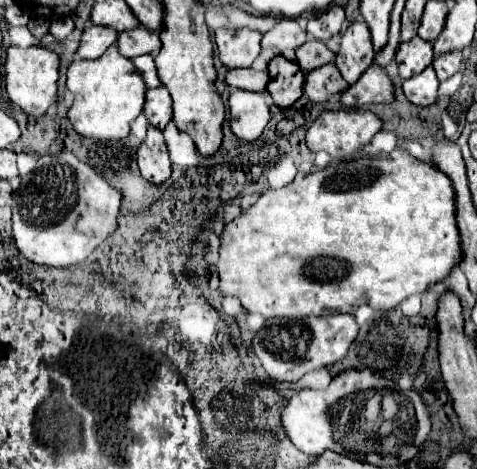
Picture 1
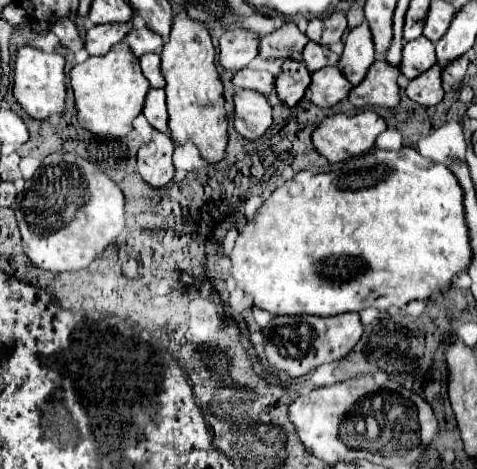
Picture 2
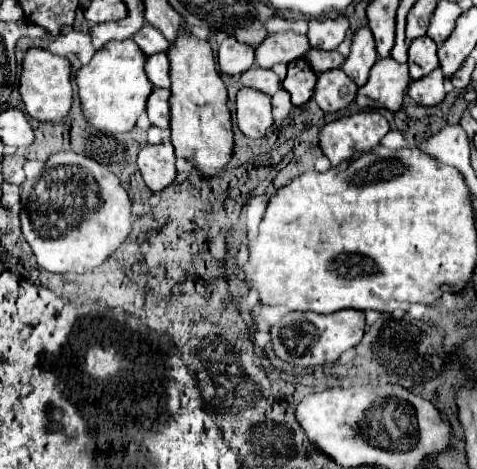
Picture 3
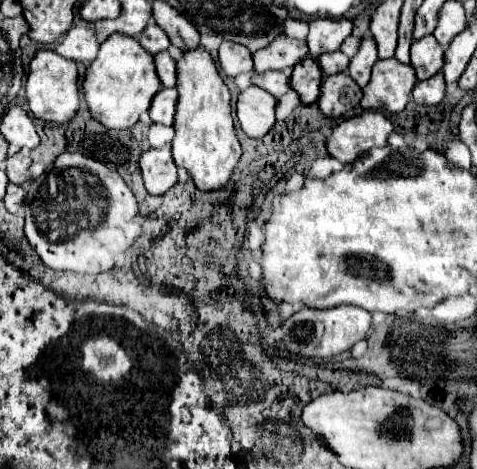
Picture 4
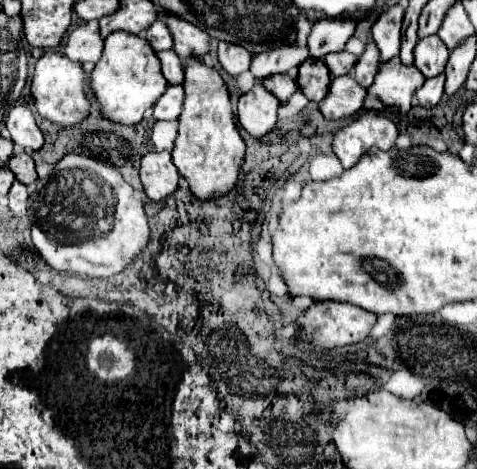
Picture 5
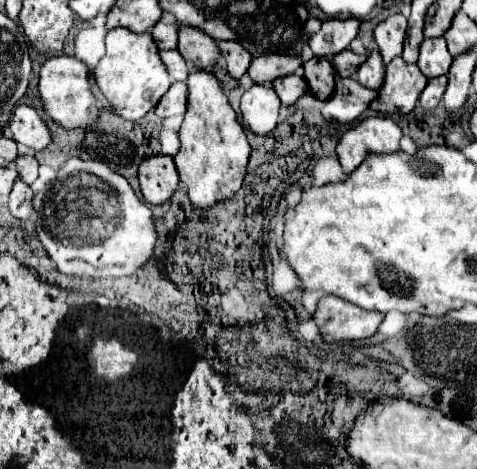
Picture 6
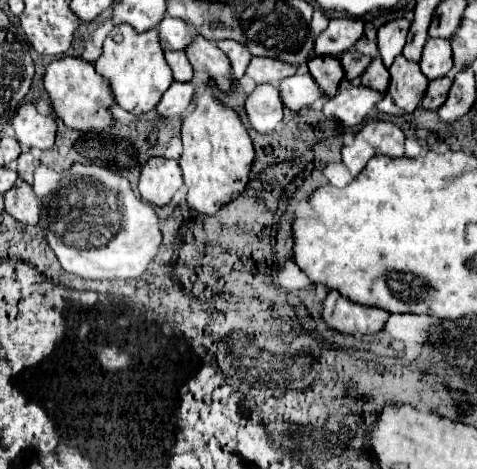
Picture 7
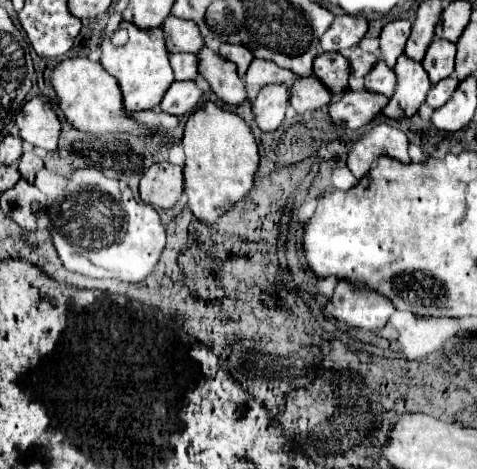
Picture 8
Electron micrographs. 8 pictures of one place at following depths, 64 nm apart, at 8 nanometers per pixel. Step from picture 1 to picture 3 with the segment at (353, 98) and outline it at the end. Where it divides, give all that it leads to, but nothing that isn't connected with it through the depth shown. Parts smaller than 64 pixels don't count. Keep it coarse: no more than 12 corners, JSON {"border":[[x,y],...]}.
{"border":[[376,60],[358,90],[364,108],[402,108],[408,64]]}

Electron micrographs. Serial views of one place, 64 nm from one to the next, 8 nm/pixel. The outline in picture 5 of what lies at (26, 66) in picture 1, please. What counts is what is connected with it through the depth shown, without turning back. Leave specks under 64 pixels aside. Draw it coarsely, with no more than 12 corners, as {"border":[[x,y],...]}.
{"border":[[48,50],[36,62],[40,116],[70,128],[90,116],[84,68]]}

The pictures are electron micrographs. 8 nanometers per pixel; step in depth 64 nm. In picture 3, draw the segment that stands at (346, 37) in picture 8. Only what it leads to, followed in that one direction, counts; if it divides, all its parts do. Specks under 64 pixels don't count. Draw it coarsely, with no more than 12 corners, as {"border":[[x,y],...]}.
{"border":[[348,18],[308,22],[314,50],[334,50],[350,30]]}

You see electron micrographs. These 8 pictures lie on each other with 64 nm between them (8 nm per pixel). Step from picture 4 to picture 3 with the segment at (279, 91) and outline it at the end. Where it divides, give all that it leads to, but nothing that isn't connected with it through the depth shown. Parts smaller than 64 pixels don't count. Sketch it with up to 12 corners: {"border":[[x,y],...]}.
{"border":[[262,68],[242,74],[244,86],[268,96],[282,90],[282,80]]}

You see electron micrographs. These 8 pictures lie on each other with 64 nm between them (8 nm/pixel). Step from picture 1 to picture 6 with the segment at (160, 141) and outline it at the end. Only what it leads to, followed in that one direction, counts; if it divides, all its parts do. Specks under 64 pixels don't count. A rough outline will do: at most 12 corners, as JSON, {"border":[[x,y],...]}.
{"border":[[170,156],[140,164],[140,192],[150,204],[164,204],[180,178]]}

